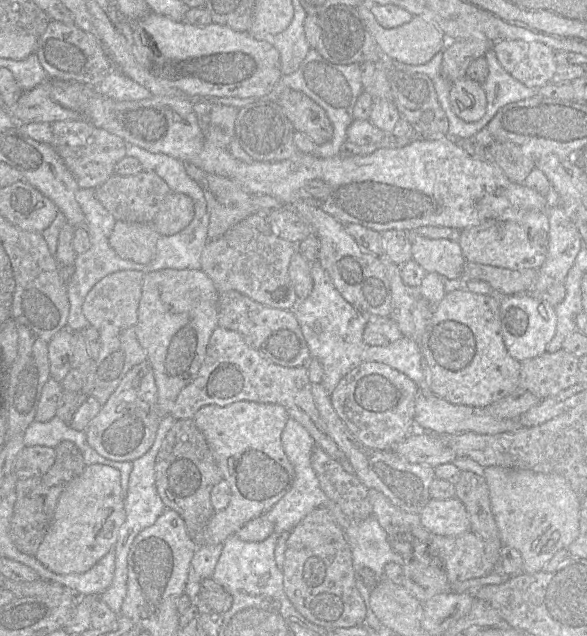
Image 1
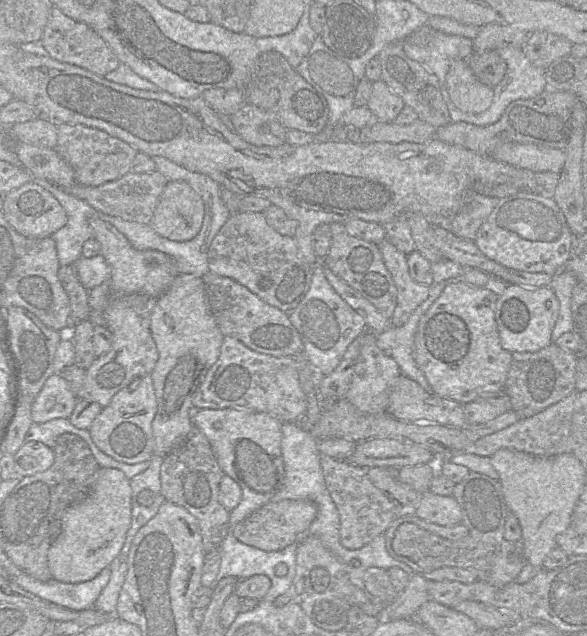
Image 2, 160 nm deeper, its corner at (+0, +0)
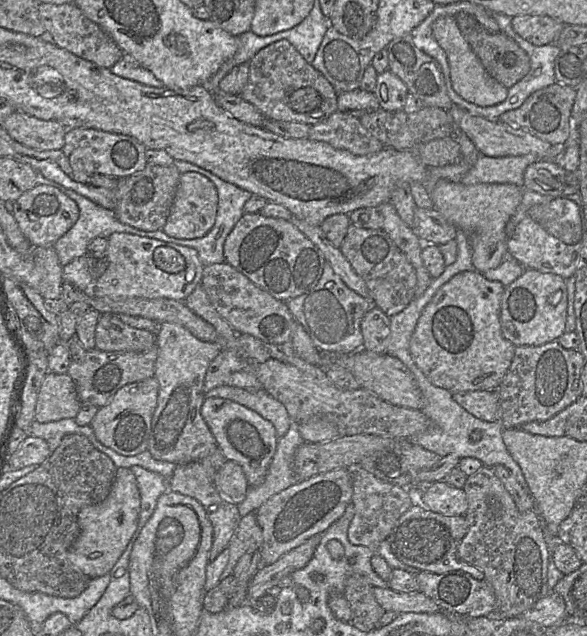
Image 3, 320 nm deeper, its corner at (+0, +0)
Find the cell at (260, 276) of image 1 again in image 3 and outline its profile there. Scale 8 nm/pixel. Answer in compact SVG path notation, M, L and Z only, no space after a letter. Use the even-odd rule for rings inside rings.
M260 213L243 214L227 236L223 251L225 263L245 275L257 287L282 302L310 291L320 279L326 262L321 251L290 221L264 217Z

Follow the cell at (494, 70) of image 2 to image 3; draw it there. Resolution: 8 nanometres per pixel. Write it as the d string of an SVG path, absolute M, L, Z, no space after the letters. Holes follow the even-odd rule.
M459 13L455 18L461 32L478 56L485 70L507 89L528 74L531 67L529 55L512 38L501 32L493 33L488 31L469 14Z

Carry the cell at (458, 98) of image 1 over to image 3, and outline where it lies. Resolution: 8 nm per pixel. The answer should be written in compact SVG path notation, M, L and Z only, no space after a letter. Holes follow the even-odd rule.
M443 16L438 18L432 25L432 33L447 55L453 89L464 100L486 107L500 104L506 99L508 89L485 70L461 32L455 17Z

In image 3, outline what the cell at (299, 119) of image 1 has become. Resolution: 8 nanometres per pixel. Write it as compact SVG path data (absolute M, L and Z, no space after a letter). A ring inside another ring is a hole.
M280 40L267 45L248 63L248 79L239 95L252 104L265 119L312 126L337 111L338 93L332 84L289 41Z

